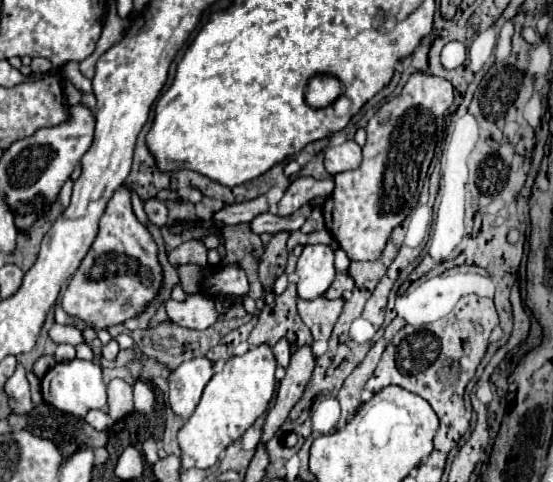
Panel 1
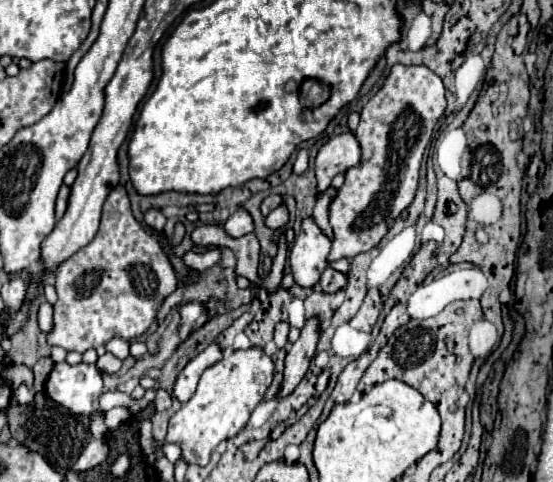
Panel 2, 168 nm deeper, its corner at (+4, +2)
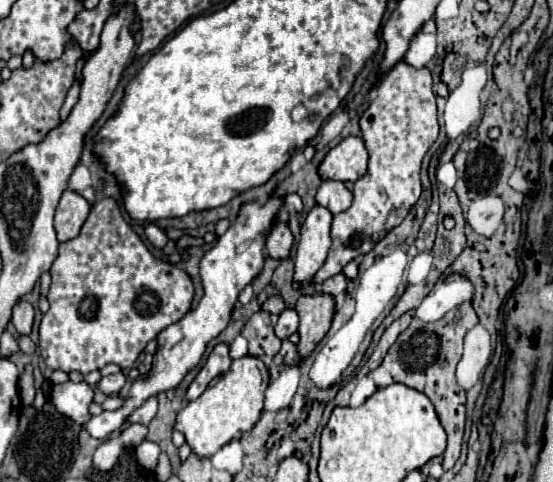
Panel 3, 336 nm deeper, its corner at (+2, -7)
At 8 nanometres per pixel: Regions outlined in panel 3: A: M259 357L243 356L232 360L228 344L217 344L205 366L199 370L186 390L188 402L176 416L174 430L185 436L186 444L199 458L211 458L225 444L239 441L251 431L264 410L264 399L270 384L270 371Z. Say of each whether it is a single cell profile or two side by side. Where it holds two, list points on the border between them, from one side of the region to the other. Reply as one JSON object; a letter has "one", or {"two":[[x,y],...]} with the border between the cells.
{"A":{"two":[[232,360],[225,371],[219,373],[195,399],[188,402]]}}

